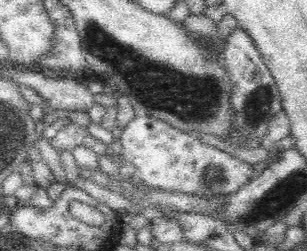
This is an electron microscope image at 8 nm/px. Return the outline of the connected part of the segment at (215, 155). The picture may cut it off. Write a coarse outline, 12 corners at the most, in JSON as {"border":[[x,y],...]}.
{"border":[[152,116],[116,139],[143,185],[230,195],[257,169]]}

